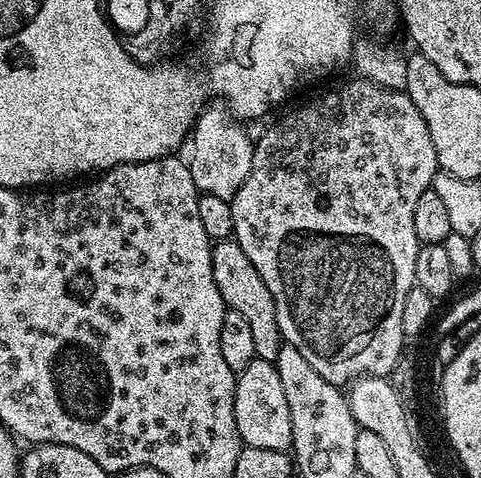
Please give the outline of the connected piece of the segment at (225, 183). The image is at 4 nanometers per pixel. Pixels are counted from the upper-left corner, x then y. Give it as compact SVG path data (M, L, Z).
M207 105L202 113L198 115L198 120L194 124L192 131L192 142L194 138L194 151L188 157L188 165L192 172L192 180L196 184L199 194L208 196L220 196L224 199L231 199L236 196L236 192L244 180L247 179L248 172L251 171L252 156L254 155L254 140L248 136L243 123L230 113L225 105Z

